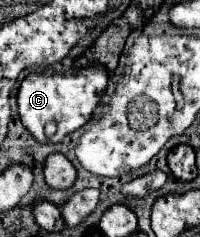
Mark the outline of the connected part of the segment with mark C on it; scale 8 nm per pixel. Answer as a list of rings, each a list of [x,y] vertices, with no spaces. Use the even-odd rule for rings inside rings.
[[[102,65],[88,67],[82,71],[68,71],[68,73],[46,73],[46,75],[28,75],[20,89],[18,89],[18,115],[22,125],[38,139],[38,143],[58,143],[72,131],[80,129],[92,119],[94,109],[98,107],[102,95],[108,87],[108,75]],[[48,121],[56,123],[56,133],[52,137],[44,135],[44,125]]]

